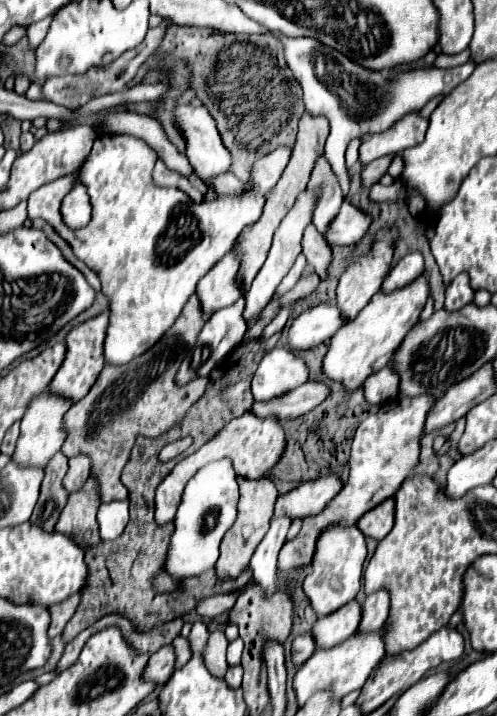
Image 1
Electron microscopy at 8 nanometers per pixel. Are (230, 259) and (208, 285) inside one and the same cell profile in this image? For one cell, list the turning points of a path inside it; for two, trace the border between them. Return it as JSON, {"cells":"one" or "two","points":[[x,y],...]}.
{"cells":"one","points":[[208,282]]}

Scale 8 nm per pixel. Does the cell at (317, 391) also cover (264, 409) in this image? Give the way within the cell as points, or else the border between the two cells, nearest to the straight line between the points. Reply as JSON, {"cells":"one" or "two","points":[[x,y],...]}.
{"cells":"one","points":[[293,407]]}

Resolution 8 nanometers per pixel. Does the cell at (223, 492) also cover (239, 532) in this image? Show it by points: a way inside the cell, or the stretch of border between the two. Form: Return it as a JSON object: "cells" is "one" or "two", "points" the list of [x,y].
{"cells":"two","points":[[214,569],[220,556],[221,542],[225,534],[228,533],[229,528],[235,523],[237,517],[240,500],[238,477]]}

